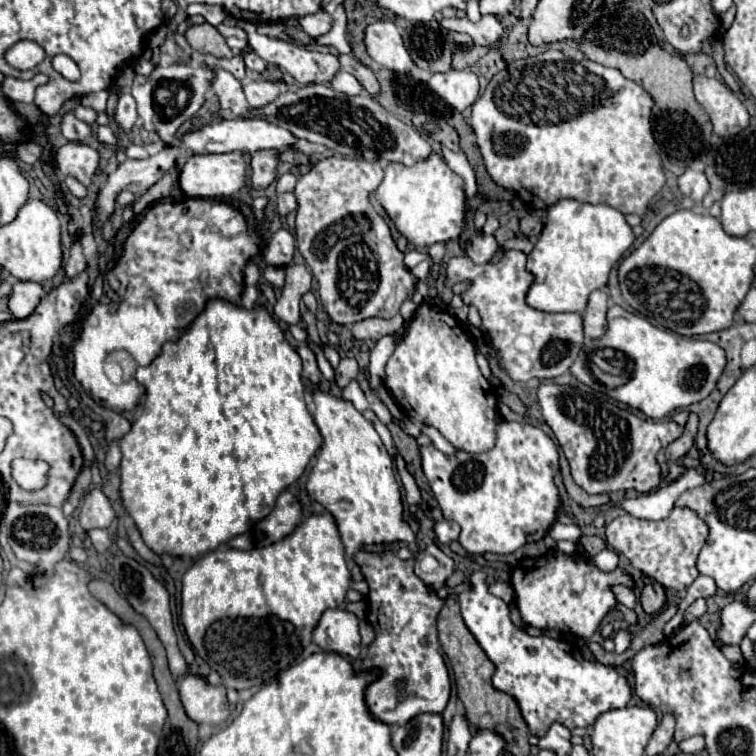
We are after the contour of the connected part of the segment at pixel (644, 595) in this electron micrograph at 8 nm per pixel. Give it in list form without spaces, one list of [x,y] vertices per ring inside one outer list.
[[[645,578],[645,588],[641,590],[641,606],[647,614],[657,614],[667,604],[665,588],[649,578]]]

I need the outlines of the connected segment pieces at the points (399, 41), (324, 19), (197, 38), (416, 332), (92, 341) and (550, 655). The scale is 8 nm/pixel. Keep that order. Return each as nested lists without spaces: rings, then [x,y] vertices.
[[[379,20],[365,30],[365,46],[369,56],[385,66],[387,70],[401,74],[401,76],[411,77],[411,70],[415,62],[411,60],[411,54],[407,52],[403,38],[393,22]]]
[[[321,2],[319,10],[315,14],[305,14],[305,16],[297,16],[299,20],[299,26],[305,34],[309,36],[321,36],[321,34],[327,34],[331,30],[331,24],[333,24],[333,16],[325,10],[325,4],[327,2]]]
[[[195,24],[185,32],[187,42],[191,44],[193,50],[201,52],[201,54],[211,54],[217,58],[231,58],[231,50],[225,44],[225,38],[217,32],[215,26],[211,24]]]
[[[427,302],[417,310],[417,316],[407,328],[407,334],[397,344],[393,356],[387,362],[385,386],[391,390],[395,402],[403,406],[415,420],[437,428],[457,450],[465,452],[487,452],[495,446],[495,426],[497,426],[497,394],[493,384],[481,374],[475,362],[475,346],[465,330],[465,326],[447,312],[435,312]]]
[[[187,198],[183,204],[157,204],[147,210],[145,218],[125,240],[123,256],[117,266],[107,274],[107,280],[113,292],[119,296],[117,304],[97,304],[87,320],[83,322],[83,332],[73,346],[73,372],[81,382],[83,390],[99,404],[122,413],[134,409],[145,394],[145,388],[137,380],[123,384],[111,384],[103,372],[103,360],[113,350],[127,350],[135,362],[149,366],[153,358],[159,356],[161,346],[167,340],[179,340],[189,324],[203,312],[205,304],[213,298],[221,298],[237,304],[243,294],[243,268],[259,252],[259,238],[255,232],[249,232],[245,216],[225,204],[203,198]]]
[[[485,572],[471,574],[473,590],[457,596],[461,616],[497,668],[492,678],[493,686],[517,700],[523,720],[533,736],[543,738],[553,722],[559,722],[569,730],[577,726],[587,728],[593,726],[603,712],[625,708],[629,704],[631,688],[615,668],[585,660],[579,648],[563,640],[549,636],[533,638],[525,634],[511,622],[507,604],[487,590],[485,578]]]

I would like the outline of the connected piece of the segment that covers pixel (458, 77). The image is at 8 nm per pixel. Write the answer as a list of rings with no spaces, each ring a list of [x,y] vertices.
[[[449,70],[445,74],[433,74],[431,84],[437,96],[441,96],[459,112],[469,108],[479,96],[479,80],[471,70]]]

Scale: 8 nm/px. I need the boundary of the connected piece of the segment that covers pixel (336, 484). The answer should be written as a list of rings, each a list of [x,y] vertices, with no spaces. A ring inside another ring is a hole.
[[[315,390],[313,402],[315,402],[313,418],[321,430],[323,446],[317,454],[315,466],[311,468],[311,474],[307,480],[307,492],[337,520],[337,528],[341,532],[341,538],[343,538],[349,558],[365,544],[391,544],[391,542],[401,540],[401,542],[407,542],[409,548],[417,548],[415,534],[409,528],[409,524],[403,520],[403,504],[401,504],[399,484],[395,480],[393,460],[389,458],[375,428],[363,418],[363,414],[359,410],[355,410],[355,406],[349,400],[337,398],[323,390]]]

